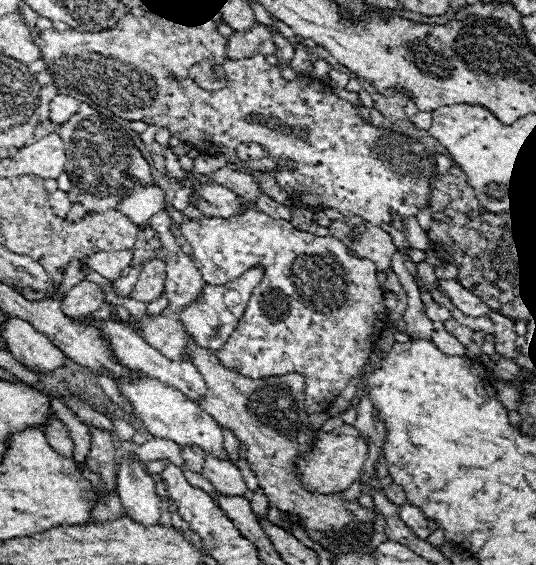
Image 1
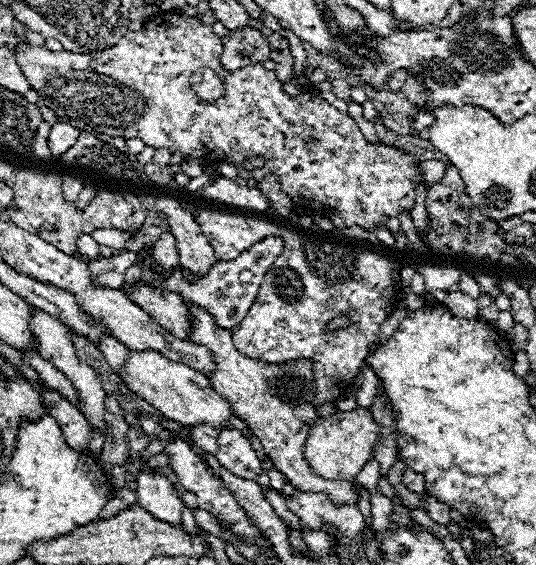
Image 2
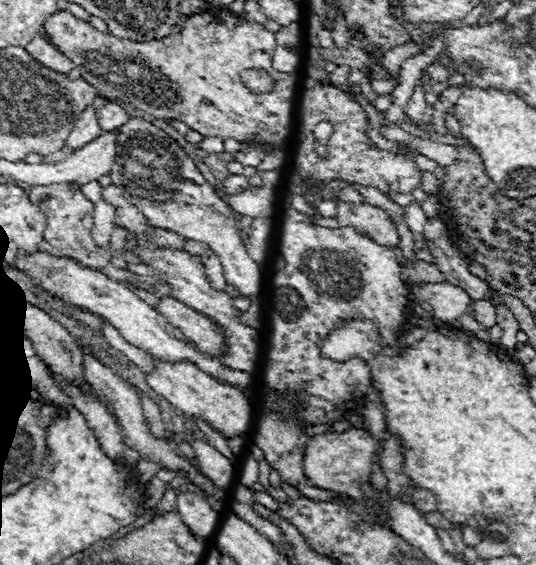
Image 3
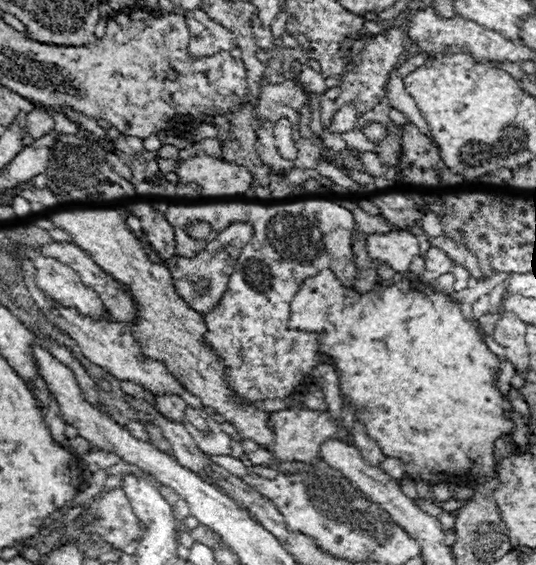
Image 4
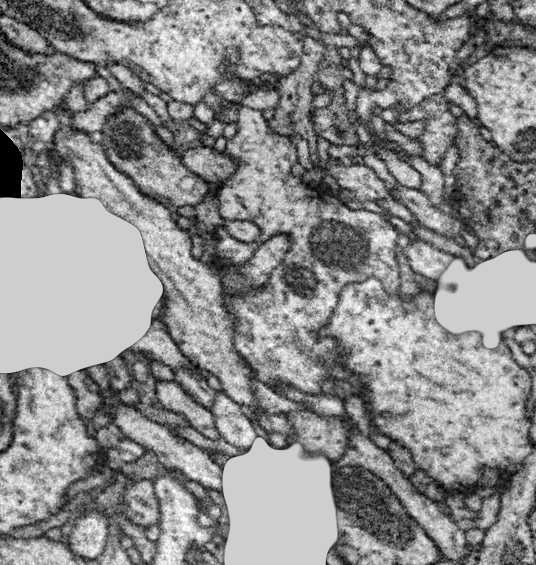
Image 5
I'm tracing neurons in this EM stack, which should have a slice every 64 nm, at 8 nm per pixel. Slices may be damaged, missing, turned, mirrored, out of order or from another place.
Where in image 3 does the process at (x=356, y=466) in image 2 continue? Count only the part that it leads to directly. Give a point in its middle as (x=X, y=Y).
(x=339, y=462)

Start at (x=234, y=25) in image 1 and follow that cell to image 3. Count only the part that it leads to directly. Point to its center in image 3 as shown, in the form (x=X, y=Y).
(x=275, y=4)

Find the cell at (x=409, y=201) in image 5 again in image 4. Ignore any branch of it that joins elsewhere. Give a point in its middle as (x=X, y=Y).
(x=396, y=206)

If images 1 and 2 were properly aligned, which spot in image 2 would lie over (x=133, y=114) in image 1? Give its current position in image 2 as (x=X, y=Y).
(x=133, y=133)

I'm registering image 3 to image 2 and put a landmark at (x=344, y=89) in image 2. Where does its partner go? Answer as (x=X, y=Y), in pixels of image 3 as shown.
(x=360, y=76)

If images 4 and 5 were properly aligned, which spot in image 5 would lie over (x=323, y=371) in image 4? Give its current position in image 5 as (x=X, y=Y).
(x=361, y=377)

